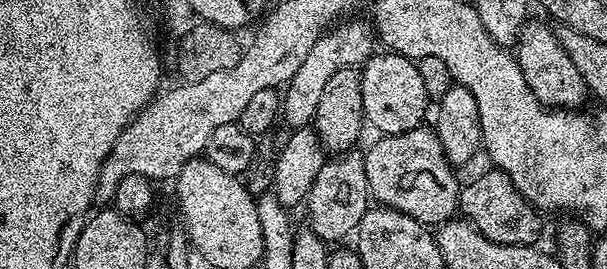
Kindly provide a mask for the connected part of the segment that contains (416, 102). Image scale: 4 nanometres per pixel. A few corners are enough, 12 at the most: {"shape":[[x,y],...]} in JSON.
{"shape":[[376,52],[359,75],[366,124],[397,135],[424,124],[418,64]]}

